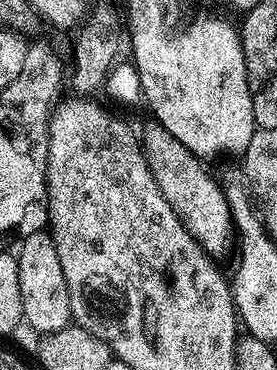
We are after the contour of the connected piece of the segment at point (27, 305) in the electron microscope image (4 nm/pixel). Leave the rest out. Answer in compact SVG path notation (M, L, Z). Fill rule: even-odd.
M52 232L29 233L21 250L16 250L19 271L19 295L22 318L37 335L46 336L68 328L72 322L71 295L67 295L67 278L59 264L59 251L53 242Z

